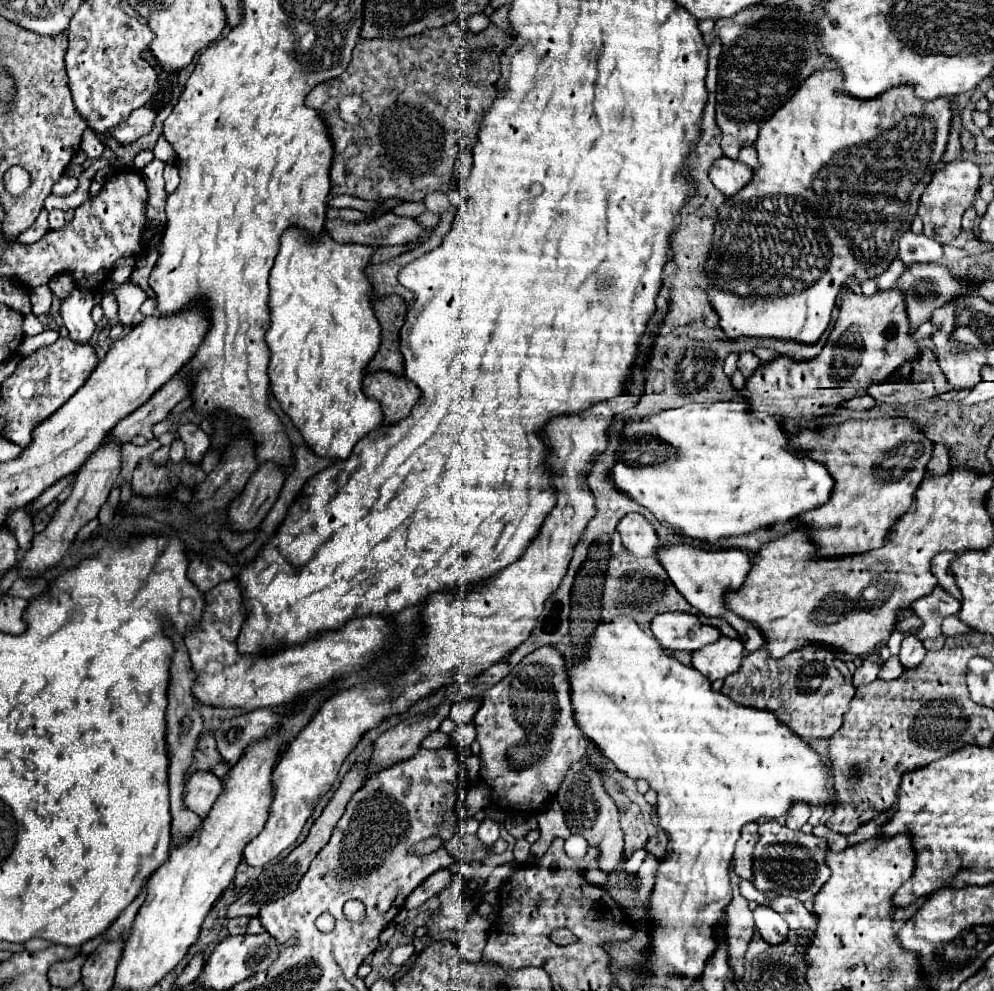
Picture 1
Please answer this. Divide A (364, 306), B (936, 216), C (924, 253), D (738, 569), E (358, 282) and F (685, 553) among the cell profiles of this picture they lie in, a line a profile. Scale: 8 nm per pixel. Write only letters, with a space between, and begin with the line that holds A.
A E
B
C
D F

